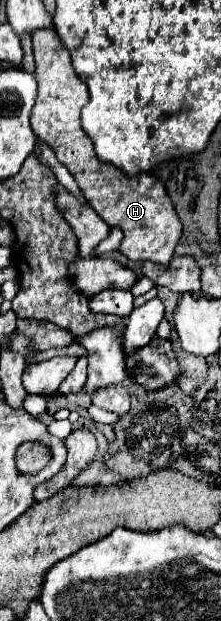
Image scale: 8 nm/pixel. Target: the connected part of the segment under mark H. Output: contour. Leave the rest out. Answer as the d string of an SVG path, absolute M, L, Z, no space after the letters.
M53 28L33 32L33 54L37 64L35 78L39 84L37 102L31 112L31 128L35 136L55 152L57 160L63 166L67 166L93 210L109 226L119 226L123 230L125 238L119 248L123 256L133 262L151 260L157 264L169 264L173 250L181 238L183 224L173 208L163 180L151 172L141 172L129 178L113 164L97 160L93 142L81 126L81 110L89 102L89 92L87 86L77 78L71 66L69 52L63 48Z

